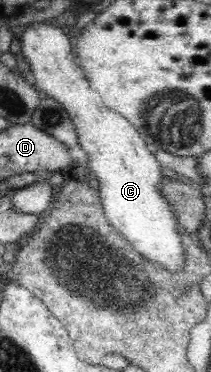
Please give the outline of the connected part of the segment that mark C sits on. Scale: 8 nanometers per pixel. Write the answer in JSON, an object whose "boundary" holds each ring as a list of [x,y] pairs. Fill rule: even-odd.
{"boundary":[[[44,23],[30,24],[20,38],[22,43],[22,55],[24,57],[24,70],[31,81],[36,81],[36,89],[42,95],[52,98],[62,105],[73,120],[77,128],[78,142],[82,150],[90,156],[90,170],[100,180],[101,203],[103,214],[107,222],[115,228],[135,248],[145,260],[157,263],[158,267],[167,268],[171,272],[177,272],[184,266],[184,249],[180,246],[180,234],[178,234],[178,220],[174,217],[172,208],[168,202],[158,194],[158,184],[164,180],[157,158],[149,150],[146,141],[138,134],[137,128],[119,112],[110,110],[104,106],[99,95],[92,90],[83,68],[78,65],[78,59],[73,50],[72,39],[57,26]]]}

